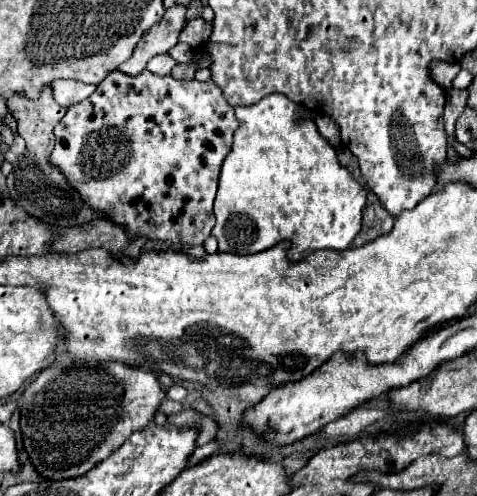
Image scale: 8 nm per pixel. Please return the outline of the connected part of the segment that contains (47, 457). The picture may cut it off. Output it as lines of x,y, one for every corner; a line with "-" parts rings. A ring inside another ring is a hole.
73,362
69,366
45,368
23,392
19,400
21,408
21,434
23,448
35,466
37,474
47,480
65,480
89,472
95,464
103,462
111,452
115,452
131,432
147,426
159,404
165,398
165,390
159,386
159,380
153,372
127,366
123,362

